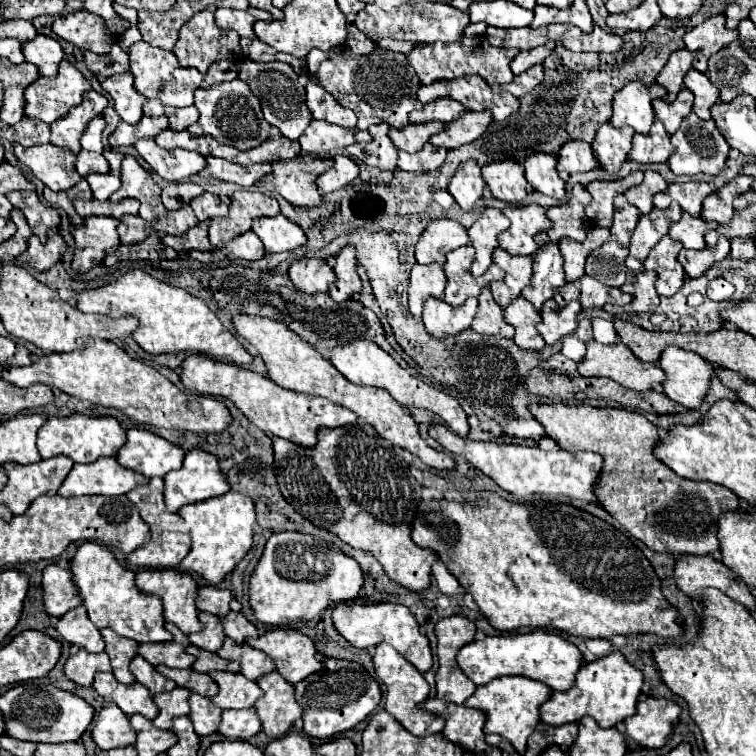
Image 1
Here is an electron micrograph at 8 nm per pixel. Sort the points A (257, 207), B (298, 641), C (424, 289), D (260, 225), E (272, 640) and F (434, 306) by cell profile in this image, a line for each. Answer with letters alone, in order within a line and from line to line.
A
B E
C
D
F

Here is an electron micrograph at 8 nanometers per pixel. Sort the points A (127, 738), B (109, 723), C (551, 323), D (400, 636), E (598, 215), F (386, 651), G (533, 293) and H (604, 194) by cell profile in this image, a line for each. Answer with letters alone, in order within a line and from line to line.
A B
C
D
E H
F
G

